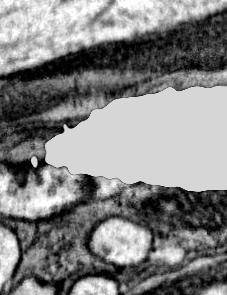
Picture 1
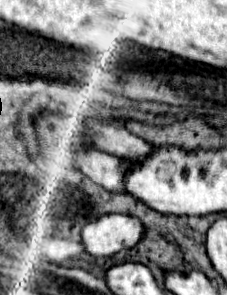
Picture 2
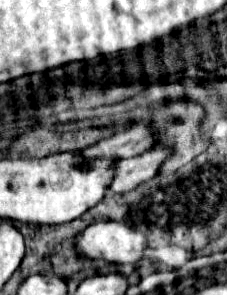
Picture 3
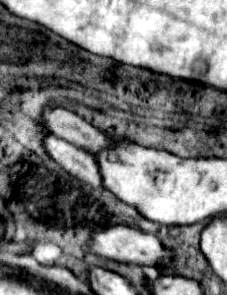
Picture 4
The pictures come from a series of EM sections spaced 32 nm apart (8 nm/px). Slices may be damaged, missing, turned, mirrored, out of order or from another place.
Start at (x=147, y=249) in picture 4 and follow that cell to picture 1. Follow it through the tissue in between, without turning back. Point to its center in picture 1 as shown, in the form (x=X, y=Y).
(x=120, y=243)

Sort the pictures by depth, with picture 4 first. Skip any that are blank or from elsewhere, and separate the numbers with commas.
4, 3, 2, 1

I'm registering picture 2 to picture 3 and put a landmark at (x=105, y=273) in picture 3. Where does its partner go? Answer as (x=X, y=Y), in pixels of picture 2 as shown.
(x=123, y=261)

